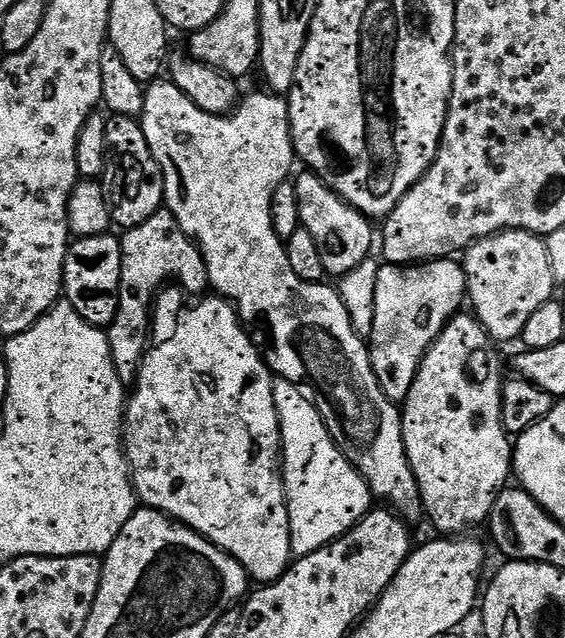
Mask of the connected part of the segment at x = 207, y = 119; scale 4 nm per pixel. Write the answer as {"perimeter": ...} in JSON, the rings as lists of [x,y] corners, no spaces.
{"perimeter":[[[158,79],[146,88],[145,102],[143,103],[143,111],[139,120],[143,127],[143,135],[147,135],[147,143],[151,147],[151,155],[155,155],[165,180],[165,205],[179,223],[181,230],[189,234],[199,246],[203,259],[207,263],[207,275],[209,276],[212,292],[216,296],[225,298],[230,305],[234,306],[237,316],[241,318],[246,326],[262,325],[269,332],[269,341],[273,346],[269,350],[266,348],[263,356],[270,370],[280,380],[295,383],[295,387],[299,387],[303,399],[310,401],[315,407],[315,411],[319,411],[319,415],[323,415],[323,423],[327,423],[327,431],[331,431],[331,435],[335,439],[337,446],[343,451],[343,455],[363,475],[363,479],[369,484],[369,489],[373,493],[374,498],[381,500],[382,497],[383,500],[389,501],[385,503],[387,503],[388,508],[392,512],[406,522],[414,523],[413,521],[422,520],[423,510],[417,480],[411,471],[411,463],[407,459],[407,451],[403,443],[401,409],[398,402],[387,399],[383,387],[379,387],[379,379],[375,375],[373,364],[369,358],[369,347],[366,338],[358,334],[352,325],[351,316],[347,313],[347,307],[344,306],[338,290],[333,285],[329,286],[329,283],[299,279],[299,275],[295,275],[295,271],[291,271],[291,263],[287,263],[287,251],[282,238],[278,237],[273,226],[271,199],[275,195],[277,188],[290,176],[289,168],[292,167],[293,161],[295,165],[295,154],[293,151],[288,100],[272,91],[264,92],[251,94],[246,101],[244,98],[233,112],[222,115],[219,113],[208,113],[199,107],[195,107],[195,103],[191,103],[191,99],[187,99],[187,95],[183,95],[183,91],[179,91],[179,87],[175,87],[172,80]]]}

